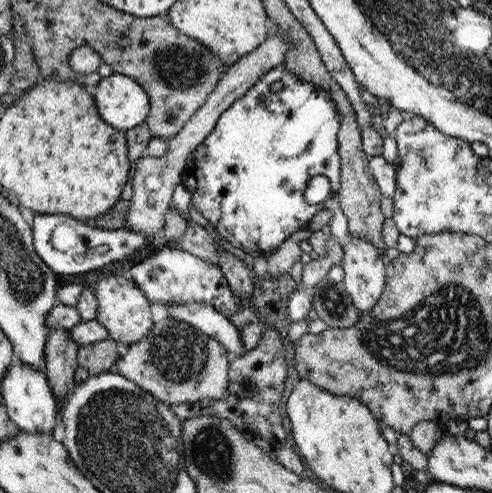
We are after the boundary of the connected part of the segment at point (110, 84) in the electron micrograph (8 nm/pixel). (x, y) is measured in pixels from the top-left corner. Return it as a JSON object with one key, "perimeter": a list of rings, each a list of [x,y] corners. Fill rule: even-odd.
{"perimeter":[[[113,73],[108,77],[103,77],[97,85],[97,90],[93,93],[94,99],[97,101],[98,111],[102,115],[102,119],[110,124],[113,128],[120,131],[135,128],[139,124],[145,122],[150,114],[150,95],[130,76],[119,73]]]}

